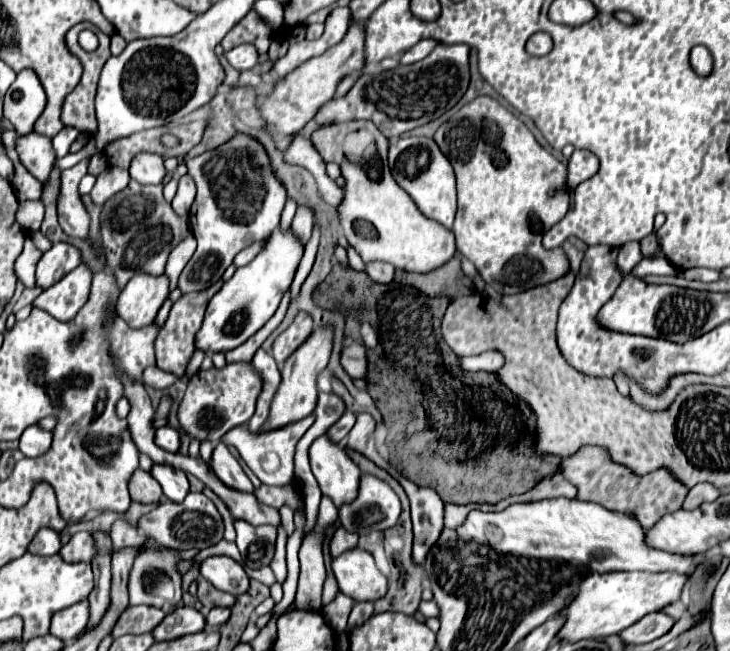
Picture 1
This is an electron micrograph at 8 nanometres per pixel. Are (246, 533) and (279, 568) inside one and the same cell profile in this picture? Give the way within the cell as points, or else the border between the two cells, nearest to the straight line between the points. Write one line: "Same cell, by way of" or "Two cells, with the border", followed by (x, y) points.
Two cells, with the border (269, 566), (274, 557), (277, 528)

